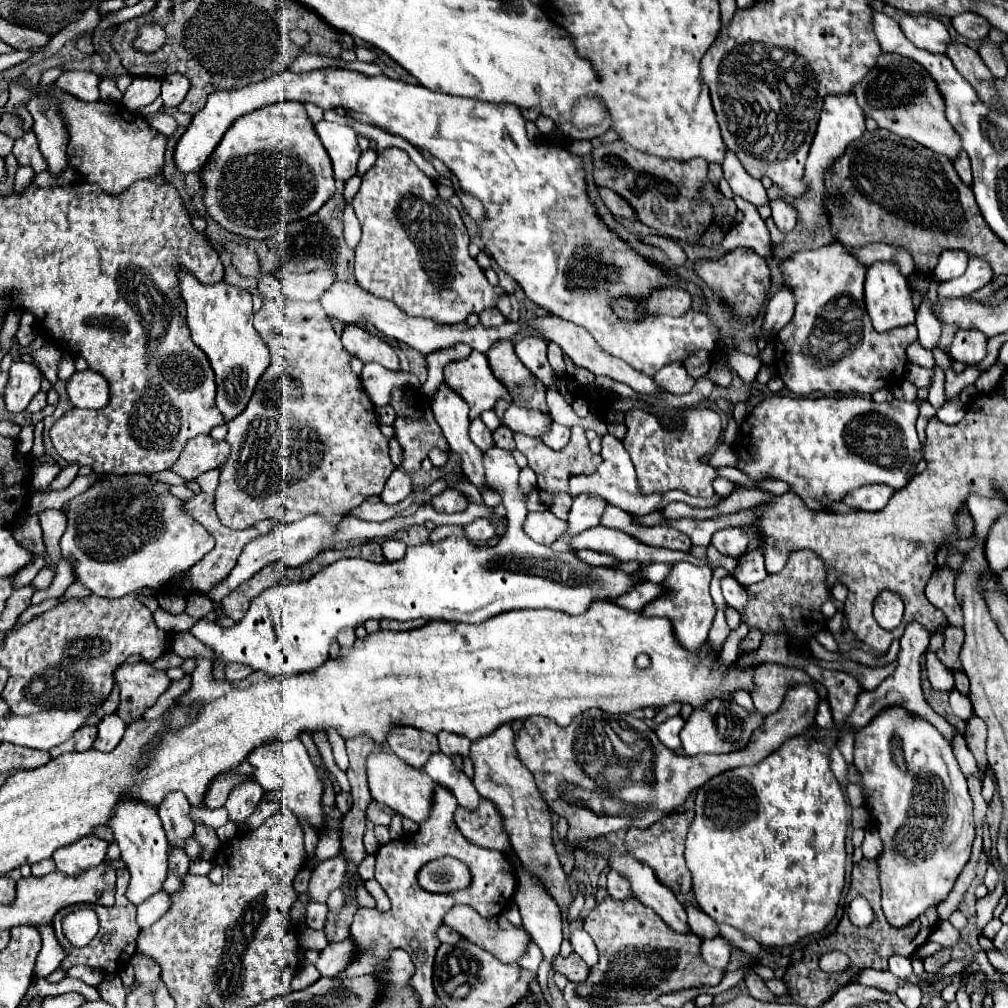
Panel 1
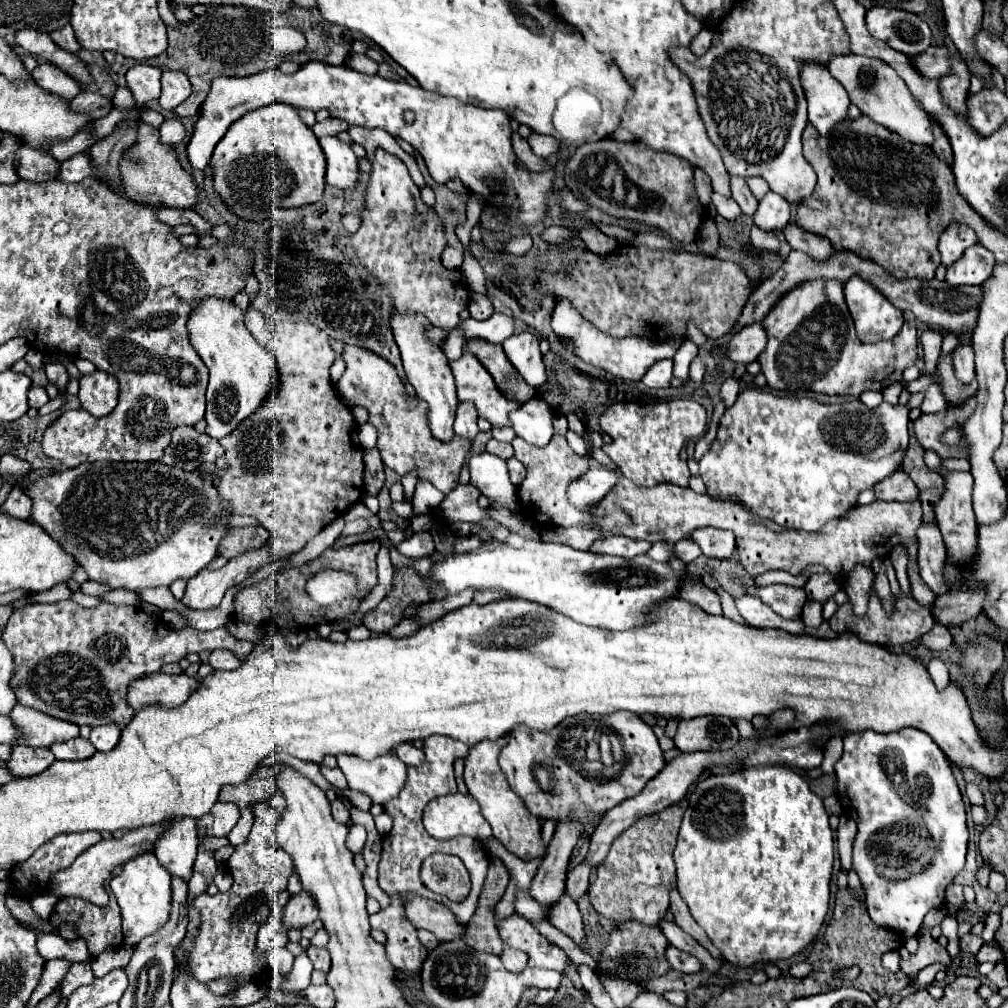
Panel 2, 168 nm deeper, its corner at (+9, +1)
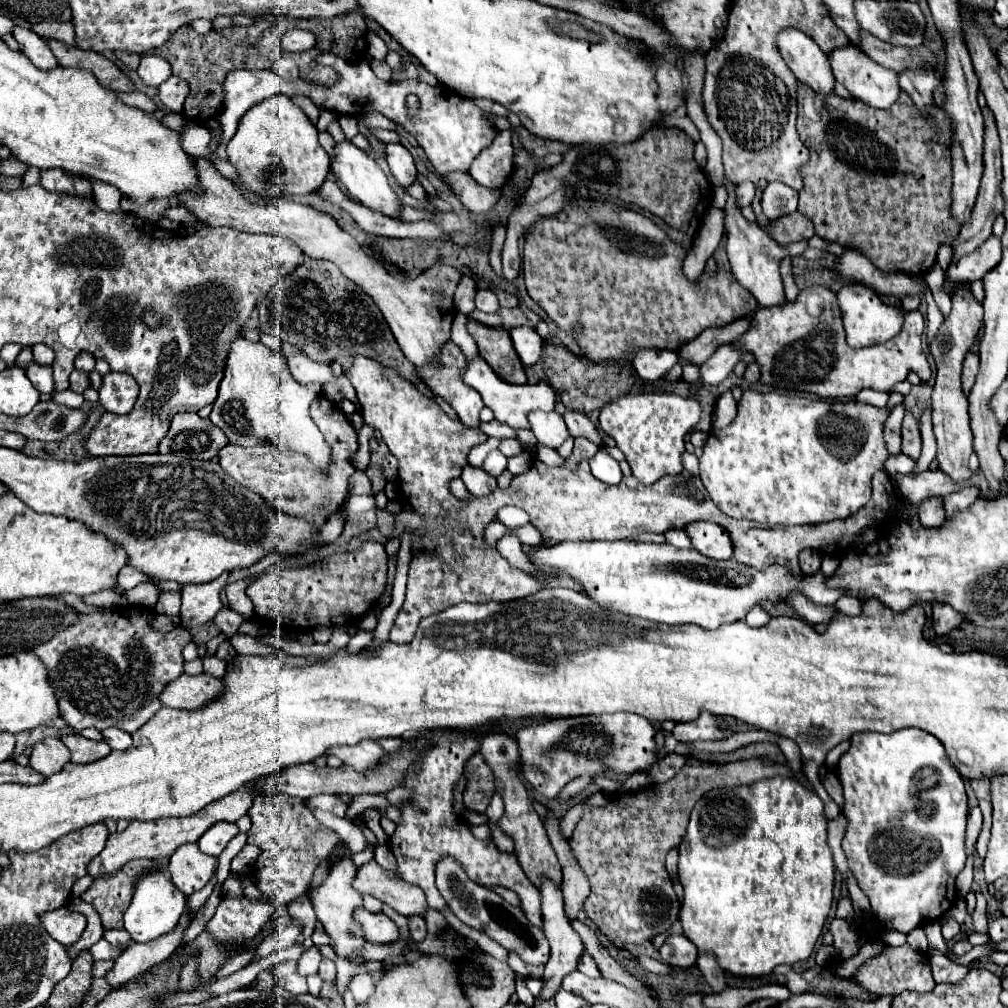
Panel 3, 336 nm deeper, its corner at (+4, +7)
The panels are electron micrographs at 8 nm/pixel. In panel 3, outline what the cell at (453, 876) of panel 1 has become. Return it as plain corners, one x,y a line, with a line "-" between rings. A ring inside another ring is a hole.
443,858
437,864
437,890
445,898
447,906
453,910
453,914
465,922
467,926
485,932
489,938
499,942
505,950
517,952
519,958
529,966
545,966
549,960
549,942
543,934
543,930
537,930
521,912
519,906
513,906
505,902
499,894
495,894
489,888
483,888
469,880
469,876
463,872
463,868
453,858

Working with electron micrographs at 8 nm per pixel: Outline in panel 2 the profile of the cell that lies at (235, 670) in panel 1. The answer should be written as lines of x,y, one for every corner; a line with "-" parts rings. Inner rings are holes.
214,650
210,654
210,666
214,670
236,670
240,668
240,658
230,650

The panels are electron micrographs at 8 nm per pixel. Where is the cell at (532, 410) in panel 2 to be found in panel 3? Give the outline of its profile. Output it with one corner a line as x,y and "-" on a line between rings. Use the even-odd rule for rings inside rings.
535,410
529,414
529,424
533,434
537,436
537,442
549,448
557,450
569,438
569,430
563,422
563,416
557,412

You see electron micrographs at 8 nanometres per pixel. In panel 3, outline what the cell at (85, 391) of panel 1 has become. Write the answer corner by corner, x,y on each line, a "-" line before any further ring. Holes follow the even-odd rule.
109,372
107,376
103,376
99,402
107,412
127,414
133,410
137,394
139,394
139,386
133,376
121,372

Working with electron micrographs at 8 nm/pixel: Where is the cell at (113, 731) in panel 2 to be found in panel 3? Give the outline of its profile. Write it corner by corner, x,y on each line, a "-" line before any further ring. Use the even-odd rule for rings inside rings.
107,728
107,730
103,730
103,738
105,738
105,742
113,748
113,750
125,750
125,748
129,748
131,746
131,736
127,734
127,732
123,732
123,730
119,730
119,728

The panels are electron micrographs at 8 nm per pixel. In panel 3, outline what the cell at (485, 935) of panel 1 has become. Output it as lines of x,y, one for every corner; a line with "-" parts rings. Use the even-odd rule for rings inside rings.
375,860
363,864
357,870
357,878
353,880
353,888
359,894
369,894
389,904
403,916
423,914
427,908
427,900
421,888
399,880
393,872
381,868

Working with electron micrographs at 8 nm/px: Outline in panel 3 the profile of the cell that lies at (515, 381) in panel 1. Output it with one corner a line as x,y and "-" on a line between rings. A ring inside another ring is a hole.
469,318
467,332
475,338
481,358
485,358
485,362
489,362
489,366
495,370
495,374
499,374
509,384
527,382
523,364
511,344
511,336
505,328
503,330
489,328
489,326
479,324
473,318

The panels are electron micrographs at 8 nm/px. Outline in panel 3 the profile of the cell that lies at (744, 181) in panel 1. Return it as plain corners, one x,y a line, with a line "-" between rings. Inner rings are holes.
743,182
743,184
739,184
739,186
737,186
737,194
735,194
735,198
737,198
737,206
739,206
739,208
749,206
751,200
753,200
753,194
755,194
755,184
751,184
751,182

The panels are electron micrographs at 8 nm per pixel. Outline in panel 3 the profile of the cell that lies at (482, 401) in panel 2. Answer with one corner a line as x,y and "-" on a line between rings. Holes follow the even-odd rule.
475,358
473,362
469,362
467,370
465,370
465,376
463,380
481,394
483,402
487,408
493,410
495,414
495,420
519,430
519,428
529,428
529,412
533,410
543,410
543,412
551,412
555,408
555,394
553,394
553,388
547,384
547,382
537,382
537,384
521,384
521,386
515,386
515,384
507,384
503,382
495,372
493,368
483,360
483,358

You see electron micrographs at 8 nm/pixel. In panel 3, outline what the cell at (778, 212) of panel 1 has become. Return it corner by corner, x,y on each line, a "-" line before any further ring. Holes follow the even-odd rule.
769,182
763,190
763,214
767,218
779,218
783,214
791,214
797,210
797,192
781,182

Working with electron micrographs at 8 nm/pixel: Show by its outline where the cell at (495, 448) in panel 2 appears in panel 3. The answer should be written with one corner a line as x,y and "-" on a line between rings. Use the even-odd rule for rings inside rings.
501,440
499,450
501,450
507,458
511,458
511,456
521,454
521,452
523,452
523,446
519,444
519,440

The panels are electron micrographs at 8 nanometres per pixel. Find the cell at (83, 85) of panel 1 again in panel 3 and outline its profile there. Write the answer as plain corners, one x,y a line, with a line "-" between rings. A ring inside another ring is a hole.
15,26
13,28
13,38
17,40
19,44
19,50
41,70
51,70
57,66
57,60
53,56
53,52
49,50
47,42
43,38
39,38
35,32
27,30
27,28
21,28
21,26

